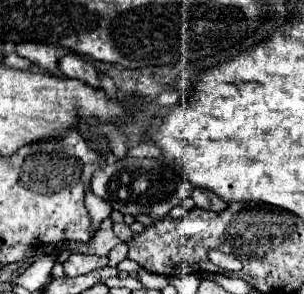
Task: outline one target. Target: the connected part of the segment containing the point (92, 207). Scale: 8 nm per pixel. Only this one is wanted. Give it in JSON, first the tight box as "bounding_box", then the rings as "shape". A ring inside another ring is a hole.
{"bounding_box":[85,191,111,231],"shape":[[[91,191],[85,193],[85,205],[89,209],[89,215],[93,217],[93,231],[97,231],[101,221],[111,215],[111,207],[109,207],[109,203],[105,203],[99,197],[95,197]]]}

